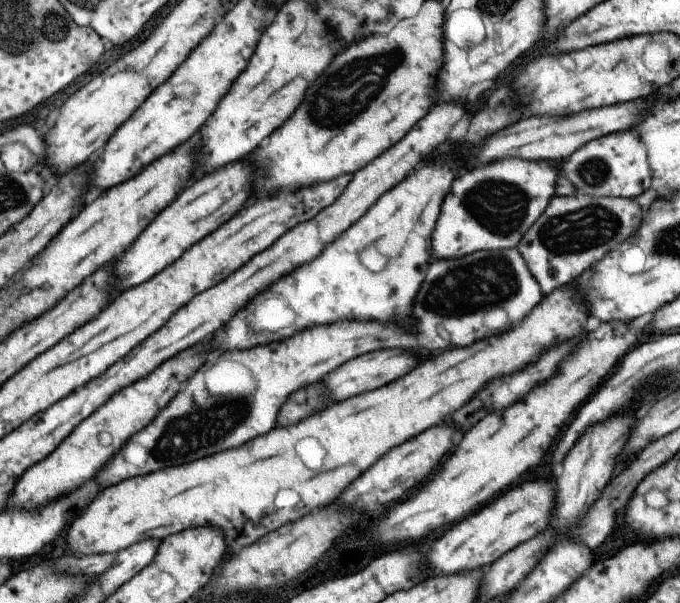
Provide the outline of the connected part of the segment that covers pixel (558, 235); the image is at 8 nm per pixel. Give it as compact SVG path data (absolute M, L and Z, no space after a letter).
M573 194L552 196L543 212L525 231L515 248L543 294L570 283L603 258L615 242L621 244L641 222L642 210L633 199Z

